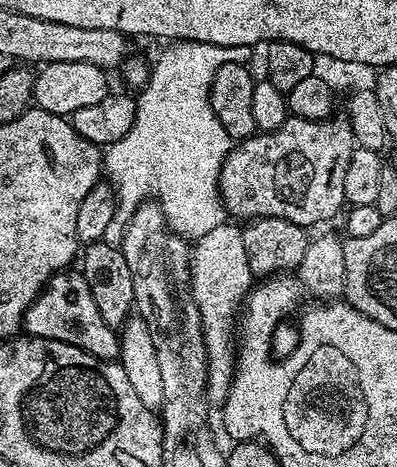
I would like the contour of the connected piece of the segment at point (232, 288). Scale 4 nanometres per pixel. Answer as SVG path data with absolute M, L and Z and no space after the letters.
M228 221L218 225L218 229L206 233L206 237L195 240L190 251L190 290L204 330L204 344L208 354L206 399L212 405L223 404L232 384L234 320L254 286L250 261L246 261L246 245L242 245L242 230L239 226L231 225L236 226Z

